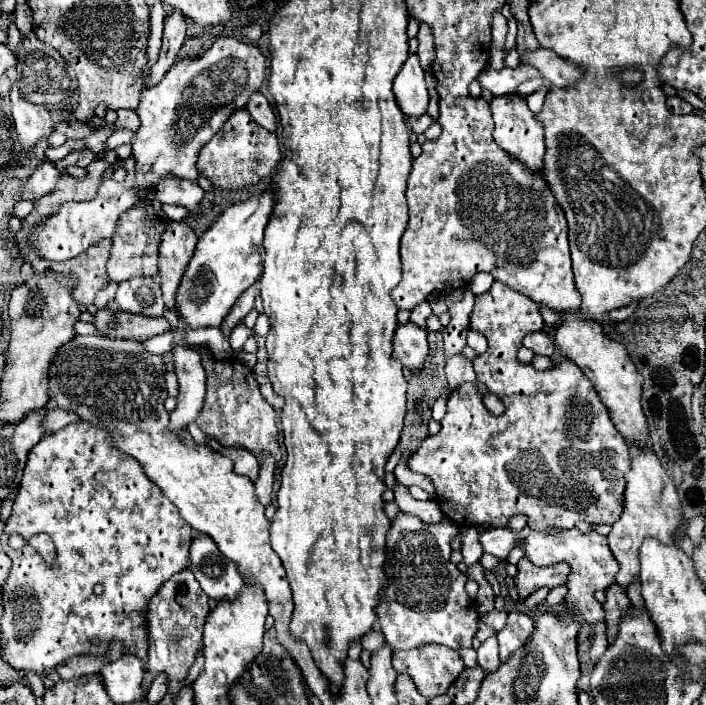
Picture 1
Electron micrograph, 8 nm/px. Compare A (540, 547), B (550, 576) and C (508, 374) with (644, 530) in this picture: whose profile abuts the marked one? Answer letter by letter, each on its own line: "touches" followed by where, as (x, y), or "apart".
A: touches (613, 558)
B: apart
C: touches (624, 486)

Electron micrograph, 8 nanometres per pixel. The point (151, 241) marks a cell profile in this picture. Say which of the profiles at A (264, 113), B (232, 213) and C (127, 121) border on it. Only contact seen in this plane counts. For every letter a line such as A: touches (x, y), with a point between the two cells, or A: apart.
A: apart
B: apart
C: apart

